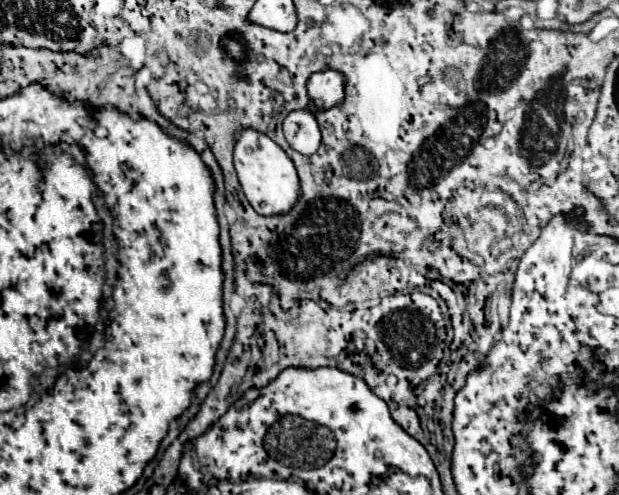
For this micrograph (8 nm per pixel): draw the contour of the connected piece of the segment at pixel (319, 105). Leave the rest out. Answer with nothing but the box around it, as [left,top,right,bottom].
[308,70,346,112]

